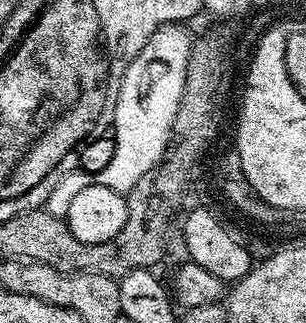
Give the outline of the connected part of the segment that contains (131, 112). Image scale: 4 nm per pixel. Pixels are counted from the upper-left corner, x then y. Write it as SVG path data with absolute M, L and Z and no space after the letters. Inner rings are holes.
M168 23L159 27L158 31L150 39L154 42L154 45L148 45L148 49L140 49L140 53L137 57L130 62L128 69L124 73L122 78L122 84L118 90L118 96L116 97L116 109L114 110L114 117L112 120L112 136L114 135L114 152L110 155L110 160L99 169L95 175L92 175L93 182L104 185L108 189L113 191L127 192L132 189L132 185L136 185L136 181L140 181L140 177L144 177L146 168L150 167L150 164L157 159L158 152L162 150L162 143L166 142L170 138L170 130L172 125L168 125L168 119L174 119L168 117L168 115L156 115L156 111L160 109L166 109L172 113L172 107L178 107L180 105L180 97L184 93L184 87L180 87L180 81L176 85L172 85L172 75L170 71L164 73L164 77L160 81L154 83L152 91L150 91L150 99L146 99L146 67L148 67L148 61L146 61L146 51L190 51L190 44L192 42L192 35L189 35L185 31L185 26Z

